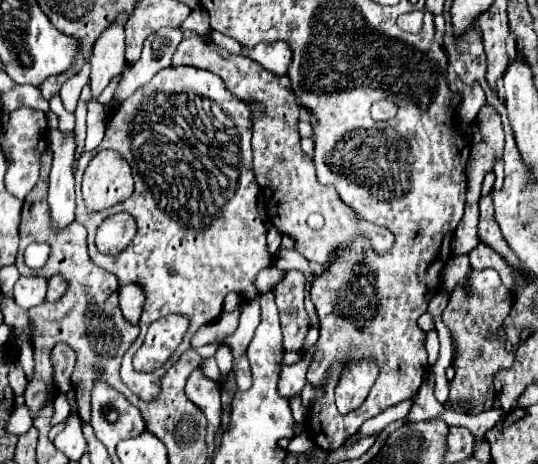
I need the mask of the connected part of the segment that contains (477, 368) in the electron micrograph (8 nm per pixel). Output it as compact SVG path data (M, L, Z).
M471 270L469 284L473 286L471 292L455 288L455 294L449 296L449 304L443 310L441 318L451 330L457 344L455 378L451 380L449 400L467 400L471 406L471 414L479 414L493 408L495 372L501 368L509 368L515 360L515 354L507 352L505 342L501 342L497 336L503 320L509 316L511 300L507 296L509 290L501 284L501 278L495 270Z

